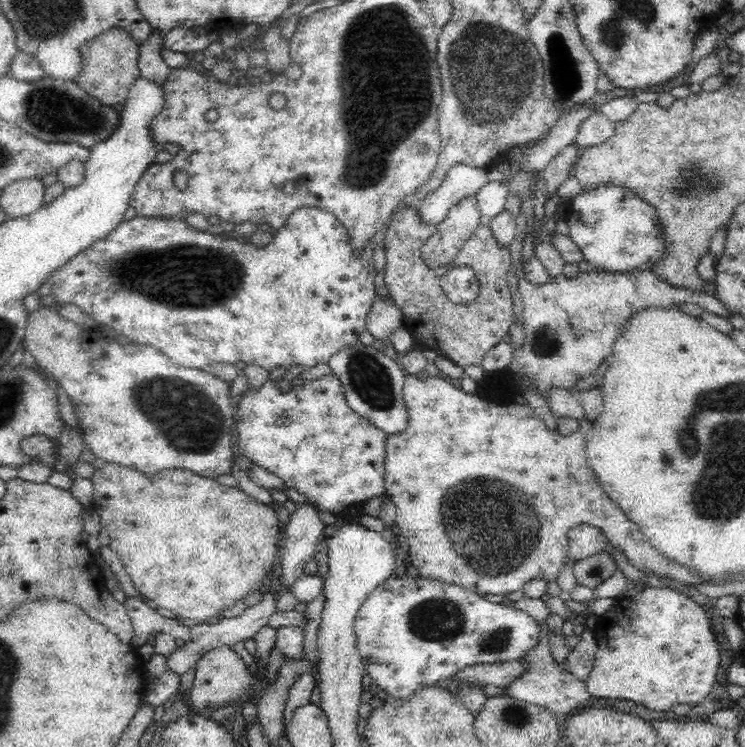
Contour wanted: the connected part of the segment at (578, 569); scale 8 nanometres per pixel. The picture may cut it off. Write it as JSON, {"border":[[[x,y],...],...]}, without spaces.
{"border":[[[600,552],[598,556],[575,561],[572,574],[576,578],[577,586],[596,590],[617,570],[616,563],[613,562],[614,559],[610,559],[604,552]]]}

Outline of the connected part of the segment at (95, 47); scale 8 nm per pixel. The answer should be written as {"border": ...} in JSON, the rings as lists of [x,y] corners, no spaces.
{"border":[[[119,27],[96,36],[94,40],[88,40],[80,46],[80,54],[83,56],[83,65],[82,74],[78,76],[78,86],[104,106],[123,102],[132,83],[141,77],[137,67],[138,44]]]}

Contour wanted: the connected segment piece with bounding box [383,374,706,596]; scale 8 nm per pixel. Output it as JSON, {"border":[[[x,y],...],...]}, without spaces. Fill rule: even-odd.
{"border":[[[408,374],[404,378],[403,398],[407,410],[407,421],[405,422],[404,430],[385,436],[383,494],[397,508],[394,528],[398,534],[403,535],[408,540],[411,562],[418,568],[420,578],[435,580],[440,584],[457,584],[480,595],[496,594],[496,596],[520,592],[532,580],[544,580],[546,584],[550,584],[550,582],[554,582],[560,576],[560,572],[564,570],[564,566],[566,566],[566,562],[569,560],[567,551],[569,549],[568,530],[585,524],[586,526],[597,528],[604,535],[606,543],[620,550],[626,556],[628,564],[638,568],[644,574],[655,574],[660,576],[660,578],[668,578],[668,580],[680,582],[680,584],[685,584],[686,586],[700,586],[700,584],[706,583],[700,577],[700,573],[696,573],[696,571],[692,571],[692,569],[662,556],[658,550],[649,544],[638,526],[630,522],[624,512],[598,486],[596,477],[588,466],[585,455],[585,448],[588,442],[587,436],[591,433],[592,428],[588,420],[585,419],[584,422],[579,424],[579,429],[575,435],[564,436],[557,430],[551,431],[548,429],[544,422],[533,414],[526,405],[518,406],[512,404],[507,406],[485,402],[478,398],[476,394],[467,396],[462,390],[452,386],[449,380],[440,377],[426,377],[424,380],[420,380],[416,379],[414,374]]]}

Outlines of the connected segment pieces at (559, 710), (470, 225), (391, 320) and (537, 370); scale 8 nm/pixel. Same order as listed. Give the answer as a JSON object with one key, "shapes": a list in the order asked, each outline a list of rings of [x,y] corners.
{"shapes":[[[[522,596],[520,600],[513,602],[511,607],[527,614],[537,624],[539,629],[537,630],[536,644],[530,650],[525,650],[524,654],[517,658],[523,664],[523,671],[520,676],[513,678],[512,682],[503,687],[503,691],[499,689],[498,695],[505,695],[512,700],[546,707],[557,718],[570,714],[576,707],[592,704],[592,697],[587,691],[585,683],[576,680],[566,670],[562,670],[552,657],[552,650],[550,649],[551,632],[550,628],[548,628],[548,618],[550,618],[551,609],[548,607],[548,603],[542,598],[529,599]]],[[[469,194],[454,204],[435,233],[422,245],[421,258],[428,269],[450,265],[464,244],[480,226],[481,212],[476,194]]],[[[376,298],[370,308],[365,328],[374,340],[386,340],[401,324],[400,310],[392,299],[381,301]]],[[[521,261],[515,273],[526,319],[525,342],[520,350],[513,352],[509,368],[519,380],[532,383],[545,396],[549,396],[552,386],[572,391],[580,378],[594,374],[602,362],[609,361],[618,336],[641,310],[672,310],[680,304],[694,304],[710,314],[728,317],[728,310],[714,296],[673,286],[646,268],[624,274],[580,271],[575,278],[561,274],[539,286],[524,279],[524,268],[520,264]]]]}

